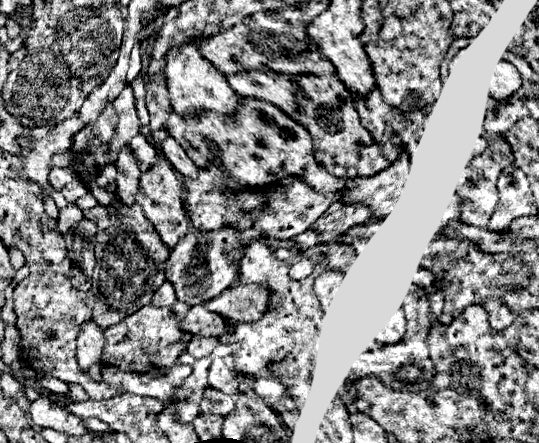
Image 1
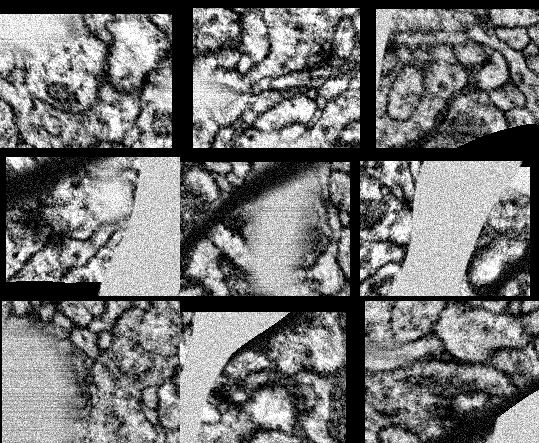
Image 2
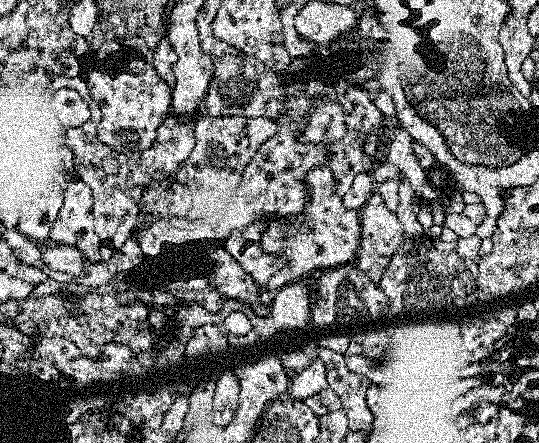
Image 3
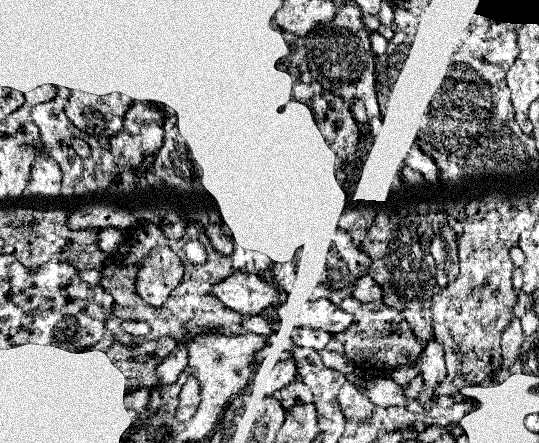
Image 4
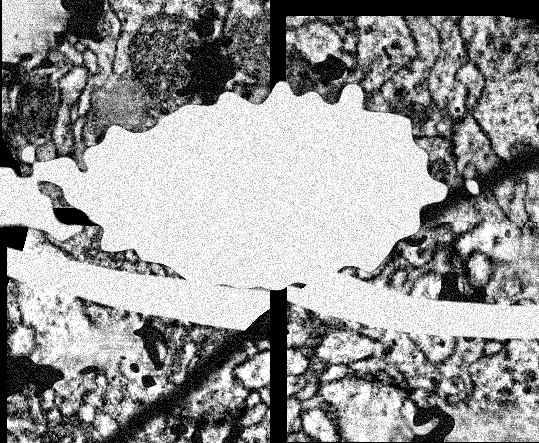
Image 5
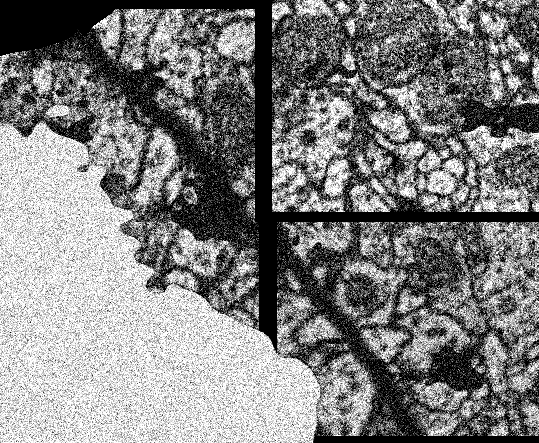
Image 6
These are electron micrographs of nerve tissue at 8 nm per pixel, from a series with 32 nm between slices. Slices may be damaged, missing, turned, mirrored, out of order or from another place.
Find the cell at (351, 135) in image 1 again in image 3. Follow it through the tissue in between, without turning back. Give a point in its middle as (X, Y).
(223, 145)

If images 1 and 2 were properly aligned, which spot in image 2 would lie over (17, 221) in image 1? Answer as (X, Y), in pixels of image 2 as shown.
(145, 358)

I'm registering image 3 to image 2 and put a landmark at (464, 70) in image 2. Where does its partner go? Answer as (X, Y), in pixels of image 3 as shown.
(284, 373)

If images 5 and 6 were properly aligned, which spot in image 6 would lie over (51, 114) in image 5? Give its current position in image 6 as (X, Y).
(525, 41)

